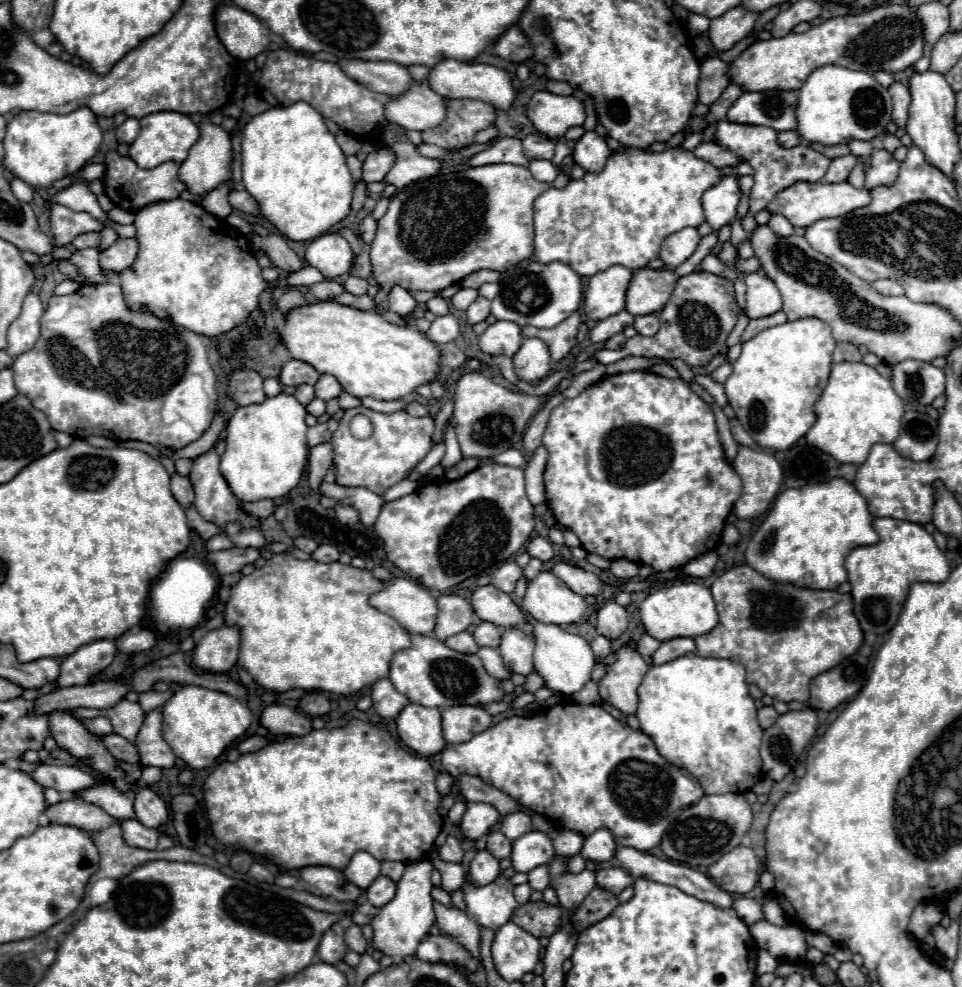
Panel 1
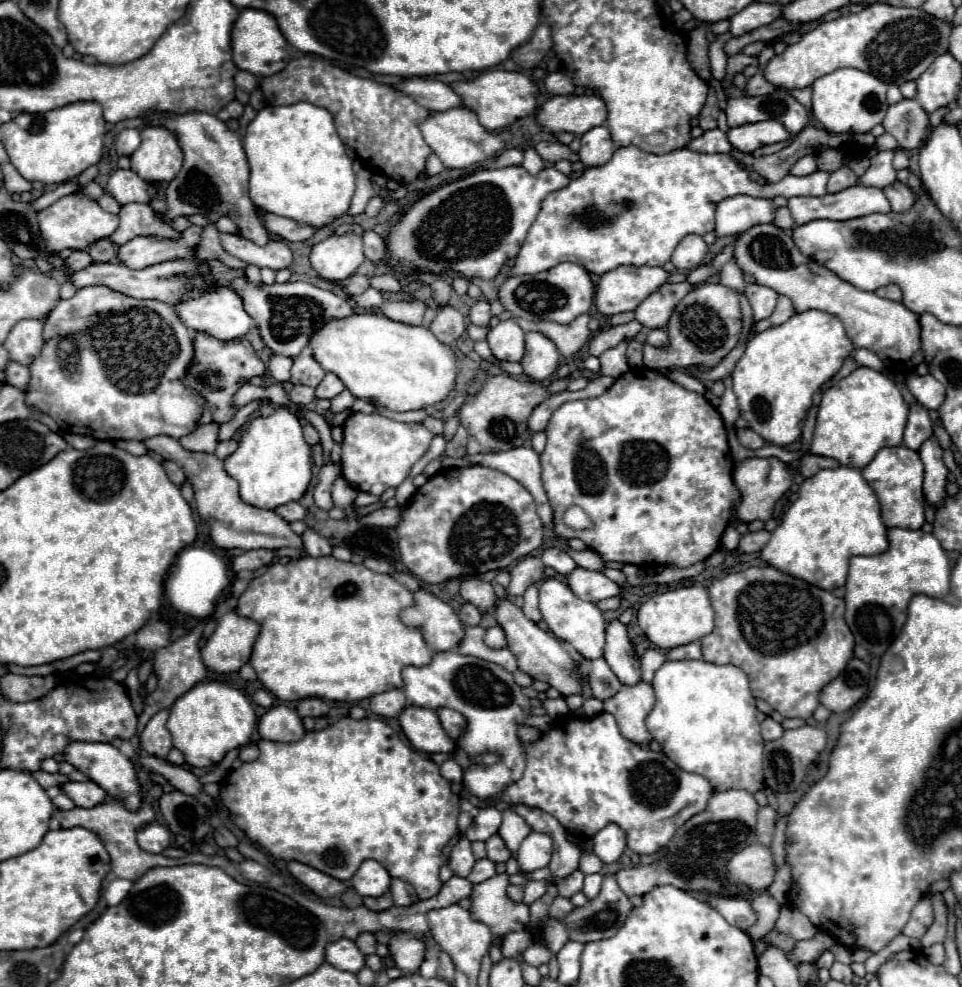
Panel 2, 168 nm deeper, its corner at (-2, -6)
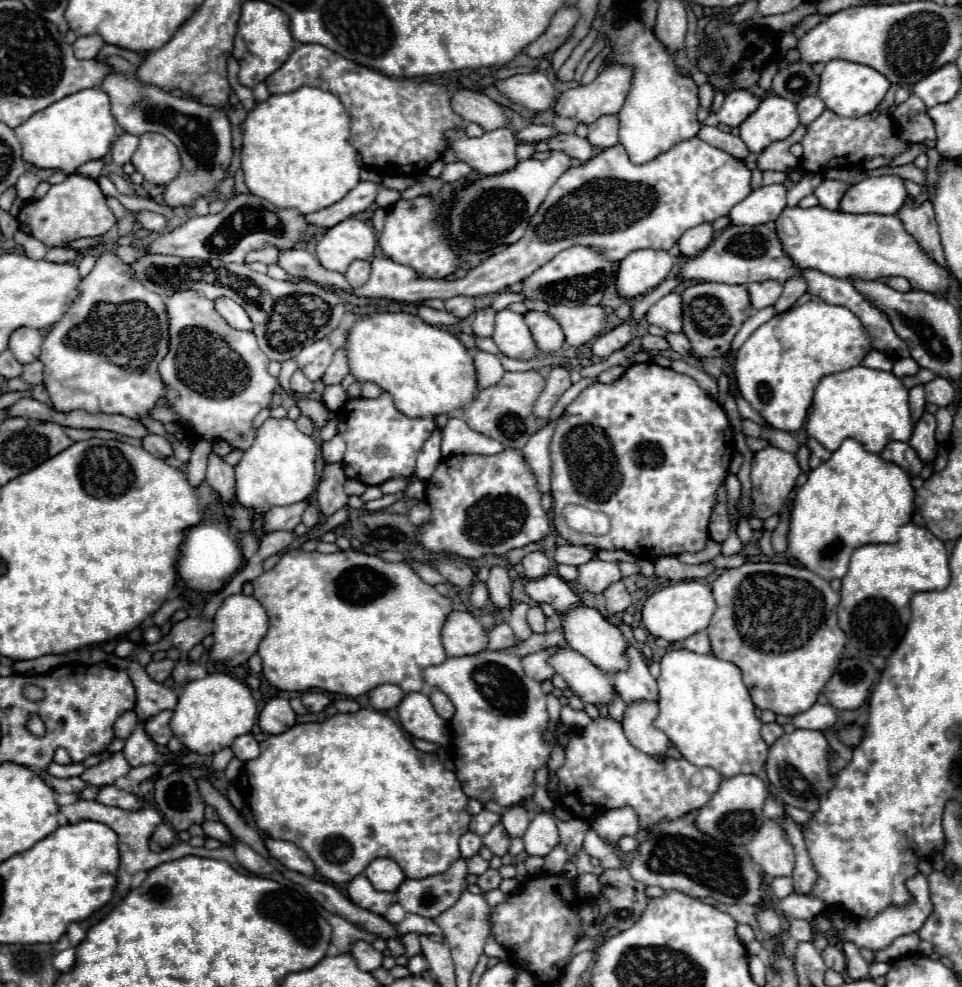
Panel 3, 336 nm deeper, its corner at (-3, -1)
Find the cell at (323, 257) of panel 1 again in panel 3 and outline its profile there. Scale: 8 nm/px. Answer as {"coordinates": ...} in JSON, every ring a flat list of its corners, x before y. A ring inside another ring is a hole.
{"coordinates":[[349,217,327,233,317,243,317,259,329,271,345,273,347,267,357,259,371,259,375,253,375,233,371,227,357,219]]}

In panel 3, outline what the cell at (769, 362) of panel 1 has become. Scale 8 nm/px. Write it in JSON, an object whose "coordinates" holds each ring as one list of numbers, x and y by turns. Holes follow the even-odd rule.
{"coordinates":[[805,293,789,311,775,315,767,323,763,323,737,351,735,359,735,377,743,399,775,429,781,431,797,431,807,419,809,405,813,401,813,391,821,377,851,369,859,365,861,359,871,349,869,337,863,331,861,321,845,307,829,305,819,297]]}

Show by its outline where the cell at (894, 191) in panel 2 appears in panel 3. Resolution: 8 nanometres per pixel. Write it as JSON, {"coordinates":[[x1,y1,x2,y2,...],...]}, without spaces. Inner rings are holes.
{"coordinates":[[907,197,903,207,899,209,897,217,903,221,907,233,911,233,919,241,919,245,939,265,945,265,945,257,943,257,943,249,941,249,937,221,935,221,935,213,933,213,931,201,923,201,923,203,915,205,915,199]]}

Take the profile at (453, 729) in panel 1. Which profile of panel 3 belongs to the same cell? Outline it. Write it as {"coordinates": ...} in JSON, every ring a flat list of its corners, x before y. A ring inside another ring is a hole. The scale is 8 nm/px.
{"coordinates":[[431,689,431,695,429,695,429,699,433,701,433,707,435,707,435,711,443,717,443,719,451,719,453,717,453,713,455,713,455,709,453,709,453,703,449,701,449,697,445,697,445,693,441,693,439,689]]}

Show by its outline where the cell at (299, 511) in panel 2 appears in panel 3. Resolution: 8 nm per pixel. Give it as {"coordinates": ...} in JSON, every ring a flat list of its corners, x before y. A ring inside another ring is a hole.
{"coordinates":[[307,505,307,509,303,511,303,523,305,523,305,527,311,529,311,527,315,527,319,521,321,521,321,513,317,511,317,507]]}

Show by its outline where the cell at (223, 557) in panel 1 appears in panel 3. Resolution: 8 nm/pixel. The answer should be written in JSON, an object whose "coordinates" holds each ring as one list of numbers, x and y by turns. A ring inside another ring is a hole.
{"coordinates":[[273,531,273,533,263,535,263,537,259,539,257,555,263,557,263,559,267,559,267,557,271,557,271,555,275,555,275,553,281,553,281,551,285,551,287,547,291,547,293,541,295,541,295,537,293,537,291,531]]}

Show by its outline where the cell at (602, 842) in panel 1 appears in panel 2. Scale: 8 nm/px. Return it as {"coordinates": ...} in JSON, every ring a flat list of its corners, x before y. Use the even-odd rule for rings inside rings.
{"coordinates":[[608,824,604,826,594,838,594,854,604,862,604,864,612,864,616,862,624,848,626,848,626,834,620,826,616,824]]}

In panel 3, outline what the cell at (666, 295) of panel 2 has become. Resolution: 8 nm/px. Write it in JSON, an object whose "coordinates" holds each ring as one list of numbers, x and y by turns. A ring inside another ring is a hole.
{"coordinates":[[673,291,661,297,655,305,651,305,647,311,647,321,667,331,681,333,681,297,679,293]]}

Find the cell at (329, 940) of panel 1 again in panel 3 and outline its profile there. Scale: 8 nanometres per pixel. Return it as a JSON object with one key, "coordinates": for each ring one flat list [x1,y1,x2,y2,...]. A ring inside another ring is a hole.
{"coordinates":[[355,941,355,943,351,943,351,951,349,951,353,957,355,957,355,961,357,961,357,965,359,965,359,969,361,971,375,971,377,967,381,967,381,961,383,961,383,955,379,953,379,951,375,951,369,943,365,943,365,941]]}

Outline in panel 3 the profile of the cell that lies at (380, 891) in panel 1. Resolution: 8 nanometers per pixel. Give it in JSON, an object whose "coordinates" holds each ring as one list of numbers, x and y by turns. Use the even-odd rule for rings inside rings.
{"coordinates":[[357,875,351,883,349,883,349,897,355,905,361,905,367,911,373,911,377,915,383,915,389,905,393,903,393,893,381,893,375,891,373,885,369,885,369,879,363,875]]}

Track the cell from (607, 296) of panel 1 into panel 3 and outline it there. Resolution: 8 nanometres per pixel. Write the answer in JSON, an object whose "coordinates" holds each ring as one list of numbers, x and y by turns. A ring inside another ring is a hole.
{"coordinates":[[641,249,627,255,615,275,615,291,621,299,633,299,655,289,661,281,667,279,673,265,677,263,667,251]]}

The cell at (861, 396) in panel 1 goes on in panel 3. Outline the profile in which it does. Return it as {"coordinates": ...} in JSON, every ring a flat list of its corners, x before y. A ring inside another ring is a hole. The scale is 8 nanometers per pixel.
{"coordinates":[[863,365,827,375,815,389,807,433,829,451,835,451,845,439,859,441,869,453,881,453,889,441,909,441,913,421,909,415,907,389,893,373]]}

